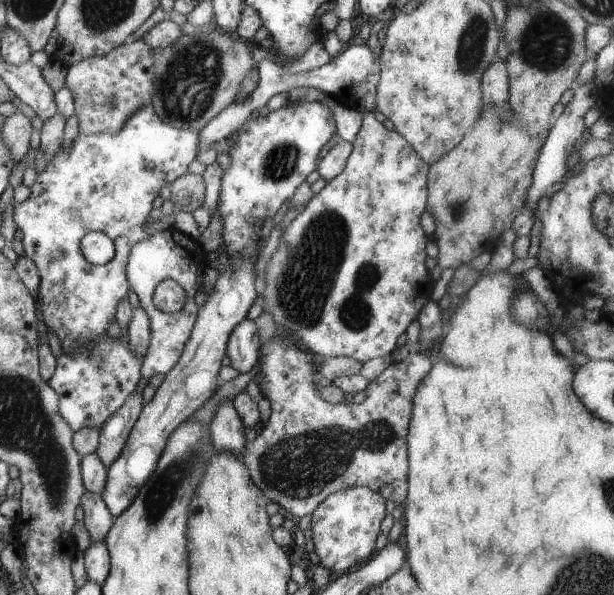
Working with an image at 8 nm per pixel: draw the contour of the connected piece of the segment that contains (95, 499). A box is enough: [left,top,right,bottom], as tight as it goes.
[79,491,114,543]

